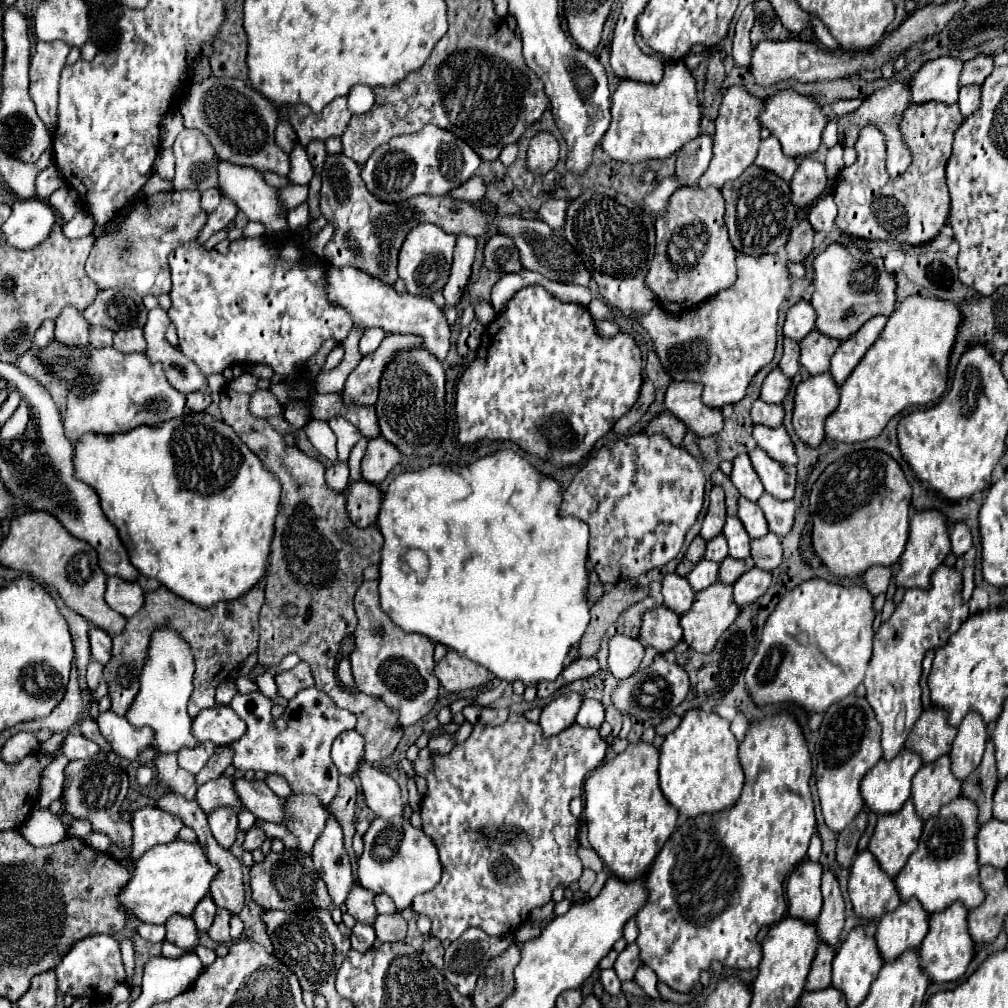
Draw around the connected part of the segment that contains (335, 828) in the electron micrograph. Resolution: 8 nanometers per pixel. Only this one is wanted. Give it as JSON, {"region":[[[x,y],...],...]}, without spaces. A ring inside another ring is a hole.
{"region":[[[328,818],[324,832],[314,844],[312,850],[314,868],[318,870],[320,878],[326,882],[332,902],[342,906],[354,886],[354,876],[350,868],[348,852],[342,844],[342,828],[336,818]]]}

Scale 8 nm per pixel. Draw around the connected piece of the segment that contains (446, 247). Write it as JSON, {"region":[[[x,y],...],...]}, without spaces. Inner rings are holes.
{"region":[[[418,224],[404,240],[400,248],[400,260],[398,260],[398,274],[406,282],[408,294],[418,294],[418,296],[432,296],[434,292],[442,290],[444,284],[448,282],[450,268],[452,268],[452,258],[454,258],[454,246],[456,246],[456,236],[446,234],[442,228],[436,224]]]}

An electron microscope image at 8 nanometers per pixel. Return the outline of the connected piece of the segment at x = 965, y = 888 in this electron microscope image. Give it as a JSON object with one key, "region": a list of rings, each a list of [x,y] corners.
{"region":[[[960,796],[946,804],[936,818],[924,822],[924,834],[918,840],[916,852],[910,856],[906,868],[894,878],[900,900],[918,898],[928,914],[944,910],[952,902],[962,902],[972,910],[984,902],[984,890],[978,878],[978,852],[976,852],[976,824],[978,808],[968,798]]]}

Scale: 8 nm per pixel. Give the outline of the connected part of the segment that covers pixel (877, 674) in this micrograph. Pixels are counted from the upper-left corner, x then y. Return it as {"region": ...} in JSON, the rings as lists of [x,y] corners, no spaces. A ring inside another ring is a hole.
{"region":[[[940,566],[932,576],[932,586],[928,590],[910,588],[904,594],[904,600],[896,606],[892,620],[880,626],[874,636],[874,652],[868,664],[868,672],[864,678],[866,700],[870,702],[876,720],[882,724],[882,748],[884,760],[892,760],[902,748],[904,742],[922,714],[922,660],[928,650],[940,648],[962,624],[968,616],[968,604],[962,602],[960,596],[962,576],[956,568]],[[904,712],[904,728],[898,730],[896,720],[898,714]]]}

